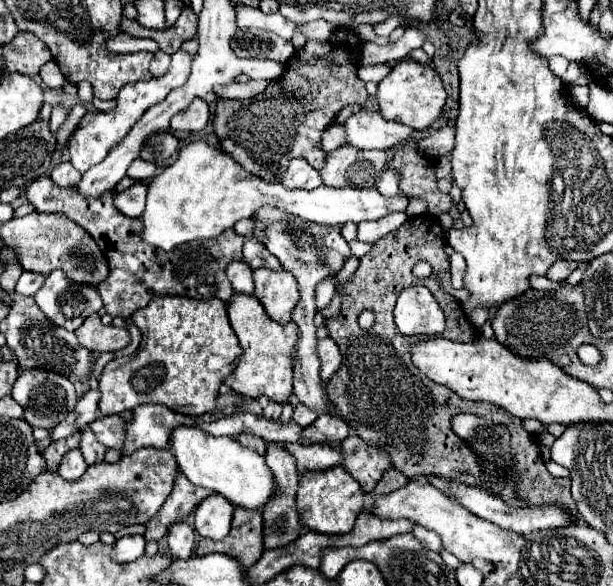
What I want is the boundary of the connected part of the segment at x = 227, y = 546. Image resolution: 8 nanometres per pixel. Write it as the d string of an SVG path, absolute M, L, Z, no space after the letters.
M237 511L237 517L233 517L229 535L221 541L201 539L195 553L197 555L227 553L227 555L235 555L243 567L251 567L259 561L263 551L265 551L263 517L249 515L249 511Z

